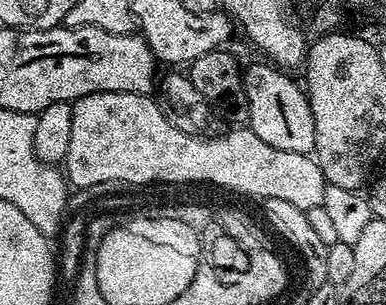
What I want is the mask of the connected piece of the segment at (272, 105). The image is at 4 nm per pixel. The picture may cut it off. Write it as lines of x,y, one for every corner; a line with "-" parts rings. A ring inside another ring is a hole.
258,60
245,67
242,75
244,92
246,93
245,121
248,128
264,144
272,144
272,148
284,148
284,152
300,152
310,154
316,144
316,124
312,120
310,101
306,99
305,89
290,79
287,71
266,60

